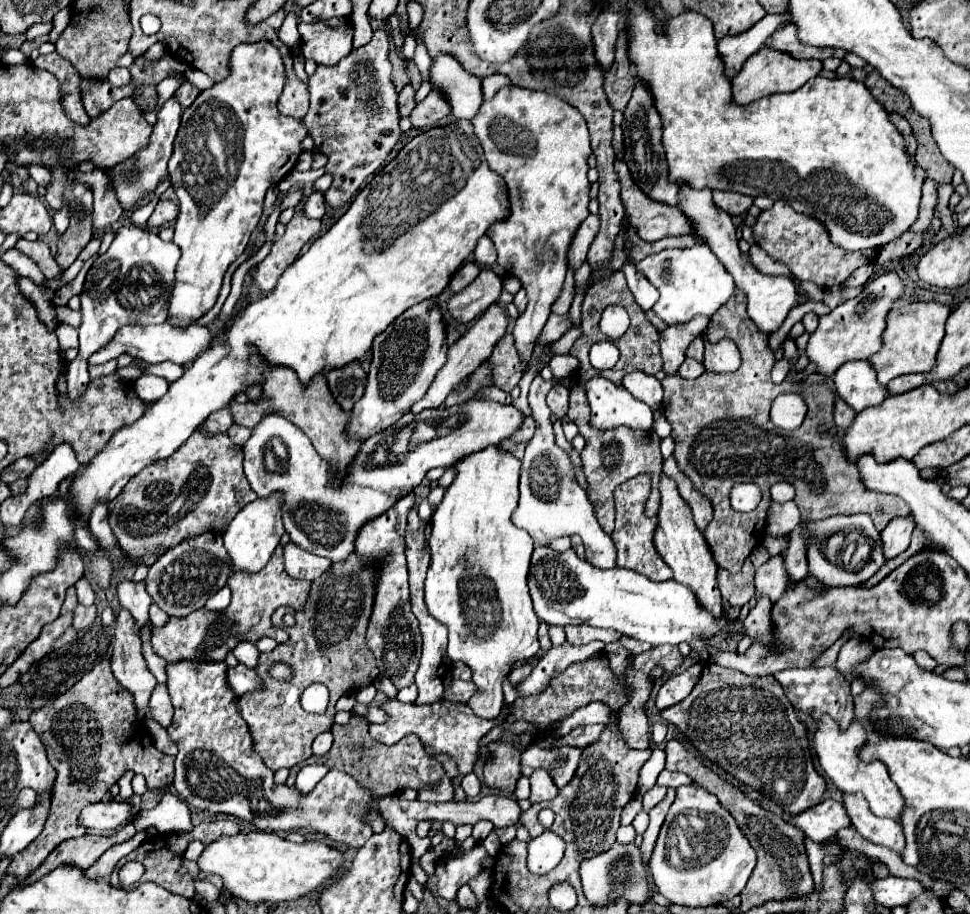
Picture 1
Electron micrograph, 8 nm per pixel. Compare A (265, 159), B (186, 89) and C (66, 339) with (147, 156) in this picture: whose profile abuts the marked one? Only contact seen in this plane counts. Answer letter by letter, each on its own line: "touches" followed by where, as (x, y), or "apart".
A: touches (173, 144)
B: touches (178, 103)
C: apart

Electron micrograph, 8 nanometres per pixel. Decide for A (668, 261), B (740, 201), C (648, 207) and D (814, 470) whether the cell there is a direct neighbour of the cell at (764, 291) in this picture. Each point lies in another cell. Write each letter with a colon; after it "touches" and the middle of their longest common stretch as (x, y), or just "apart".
A: touches (722, 264)
B: touches (719, 206)
C: touches (689, 217)
D: touches (748, 313)

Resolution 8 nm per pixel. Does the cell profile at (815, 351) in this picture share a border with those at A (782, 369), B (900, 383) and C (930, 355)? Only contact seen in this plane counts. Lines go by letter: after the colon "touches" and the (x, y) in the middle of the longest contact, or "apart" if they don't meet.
A: apart
B: apart
C: touches (884, 330)

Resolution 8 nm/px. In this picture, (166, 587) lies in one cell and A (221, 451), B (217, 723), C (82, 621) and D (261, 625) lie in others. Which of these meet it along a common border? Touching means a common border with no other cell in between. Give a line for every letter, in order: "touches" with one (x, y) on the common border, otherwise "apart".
A: touches (183, 540)
B: apart
C: apart
D: touches (187, 614)

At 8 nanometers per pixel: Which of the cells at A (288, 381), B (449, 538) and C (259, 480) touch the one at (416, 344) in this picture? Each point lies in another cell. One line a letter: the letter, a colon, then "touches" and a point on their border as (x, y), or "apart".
A: touches (347, 430)
B: apart
C: touches (387, 426)

